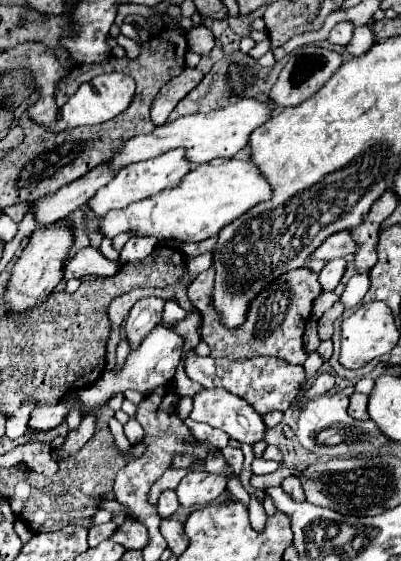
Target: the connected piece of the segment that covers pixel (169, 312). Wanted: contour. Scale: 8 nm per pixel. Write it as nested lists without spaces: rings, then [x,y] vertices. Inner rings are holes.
[[[167,301],[165,303],[165,311],[161,317],[161,325],[163,327],[173,327],[177,321],[181,321],[185,317],[185,311],[175,303],[175,301]]]

